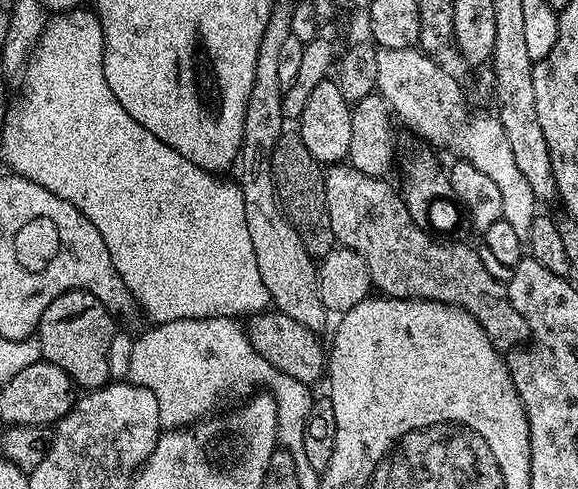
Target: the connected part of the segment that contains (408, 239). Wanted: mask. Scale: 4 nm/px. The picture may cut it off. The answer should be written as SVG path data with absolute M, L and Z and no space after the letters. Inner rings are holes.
M346 161L329 164L329 166L325 168L324 174L326 176L328 217L332 217L332 233L334 234L335 240L343 247L350 247L364 259L367 263L368 273L370 274L373 286L377 288L377 290L382 290L379 292L381 292L383 296L391 299L431 299L437 303L450 303L454 307L463 307L468 314L476 317L476 321L482 326L484 333L488 333L488 337L494 342L495 349L503 353L509 353L519 345L525 344L522 342L527 342L530 327L524 321L524 317L520 317L520 313L516 313L516 309L512 305L512 301L506 292L506 283L501 279L492 277L492 273L488 273L488 269L484 269L484 261L480 261L478 252L473 246L465 247L462 243L446 243L450 241L443 241L441 238L435 237L431 232L427 231L425 227L416 225L416 221L412 221L410 211L406 207L405 198L403 198L399 192L397 195L397 193L386 184L387 180L385 178L377 179L376 177L368 177L364 173L357 171L355 167L351 167L349 162Z

